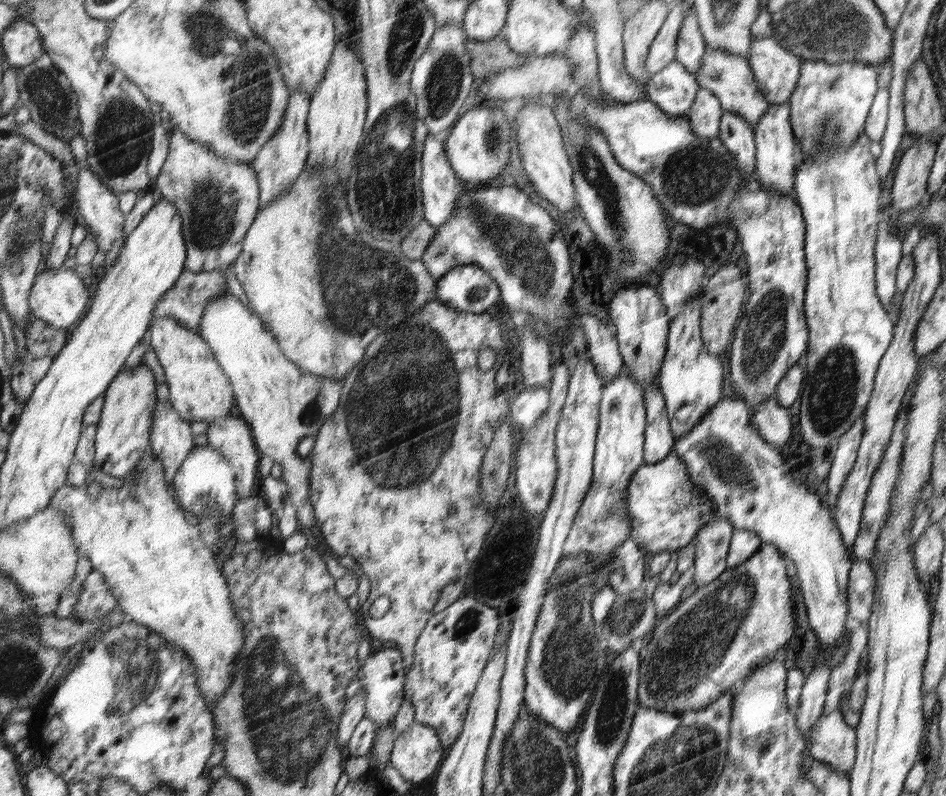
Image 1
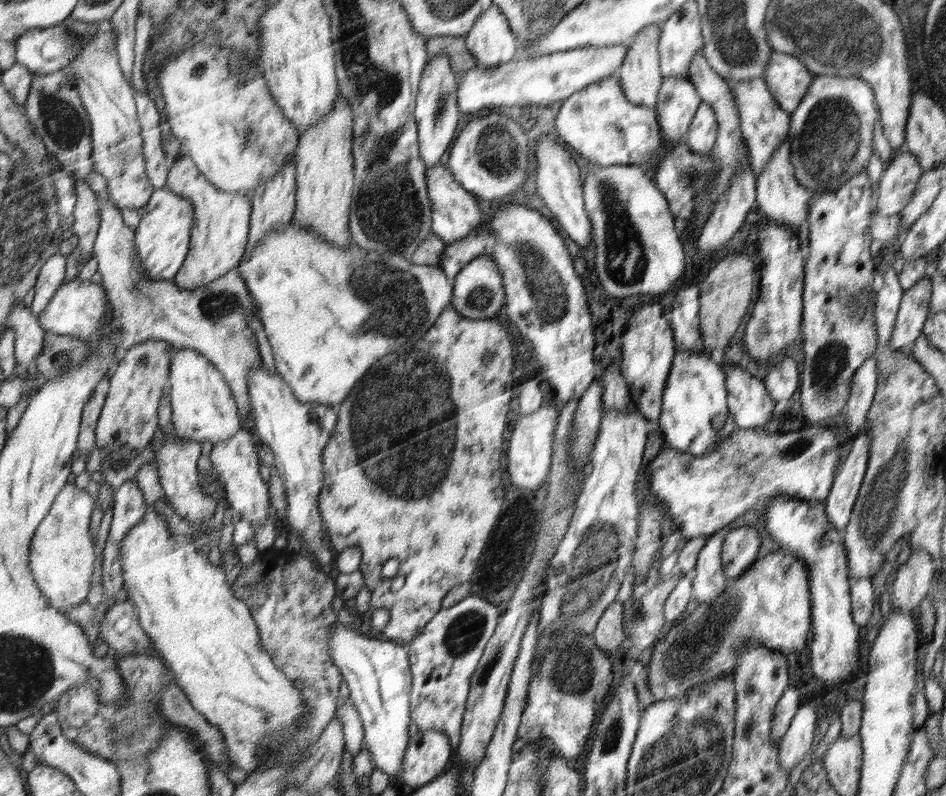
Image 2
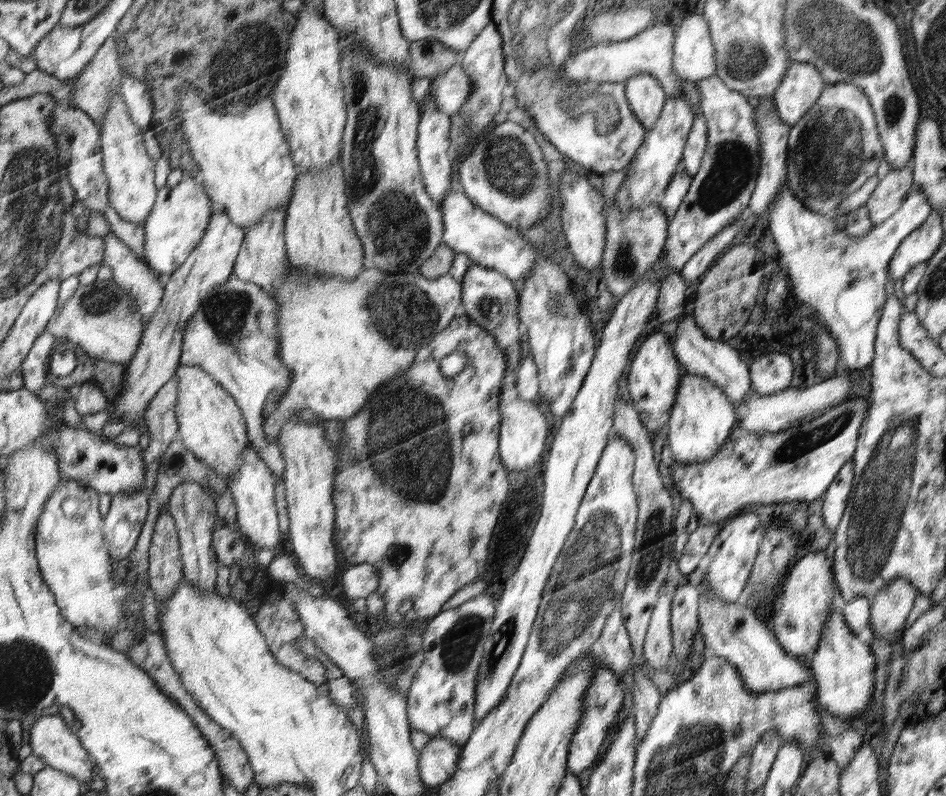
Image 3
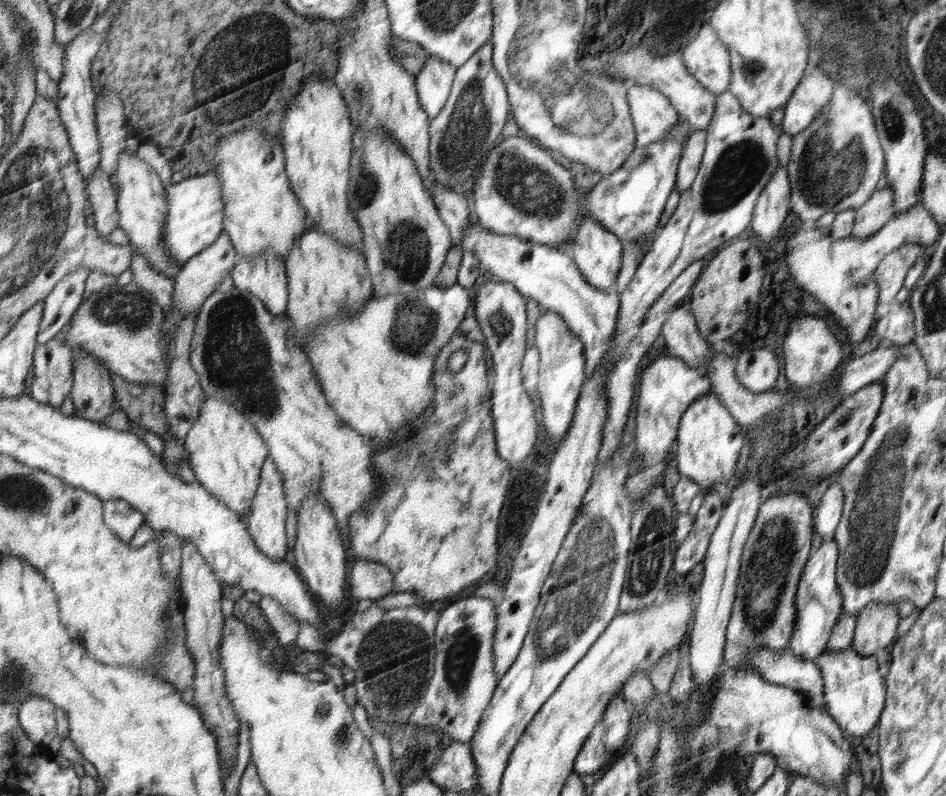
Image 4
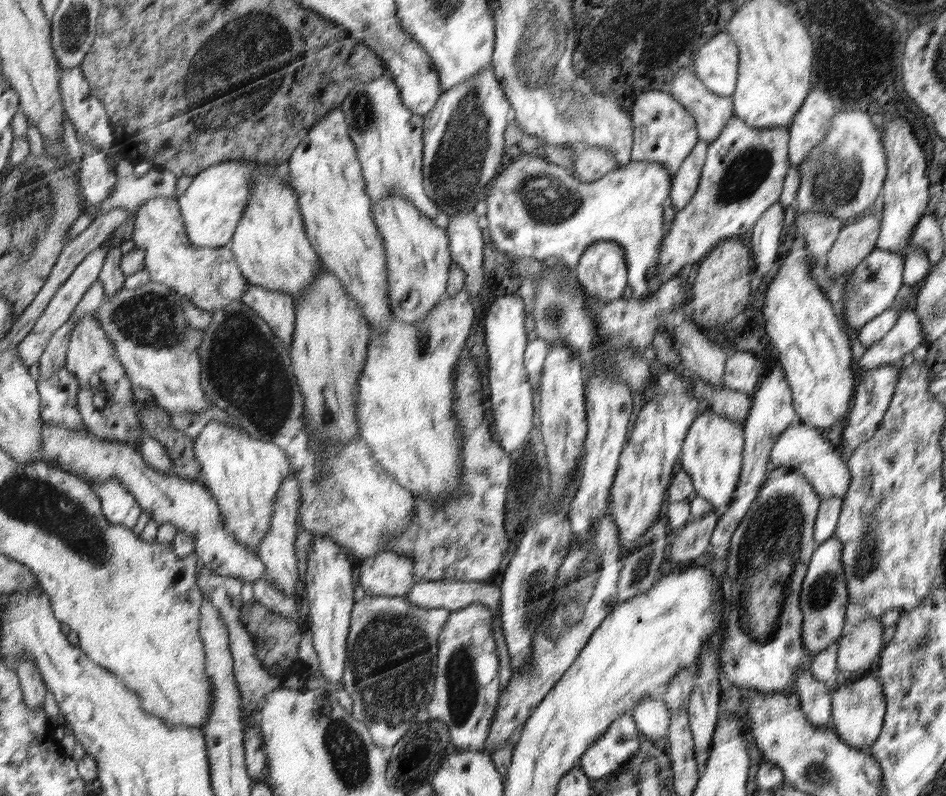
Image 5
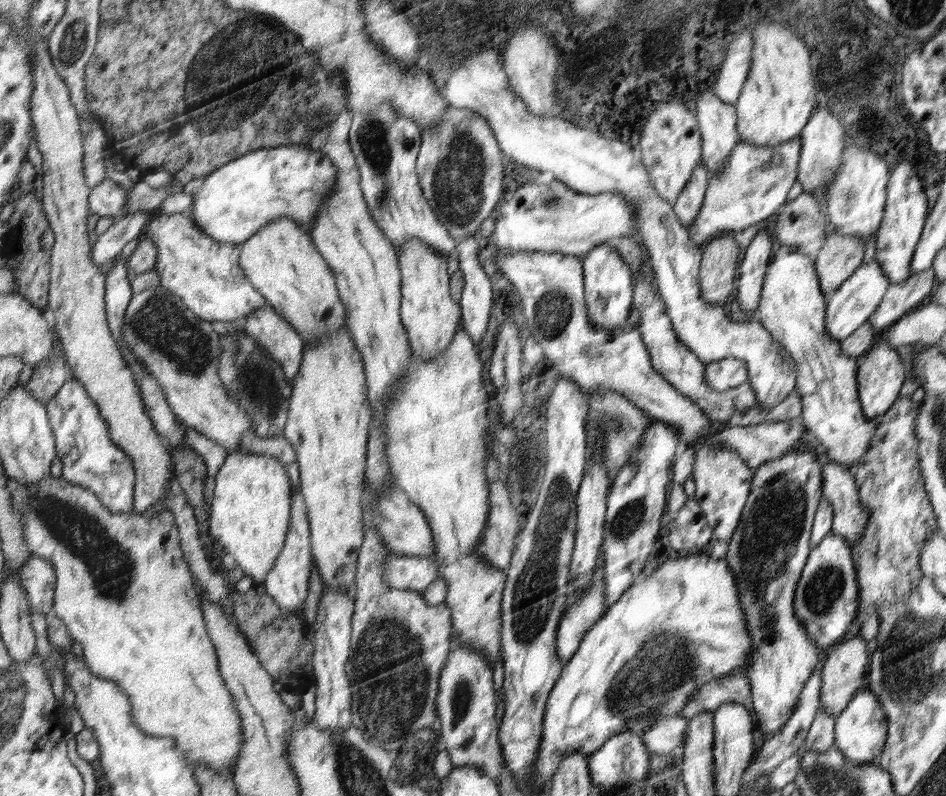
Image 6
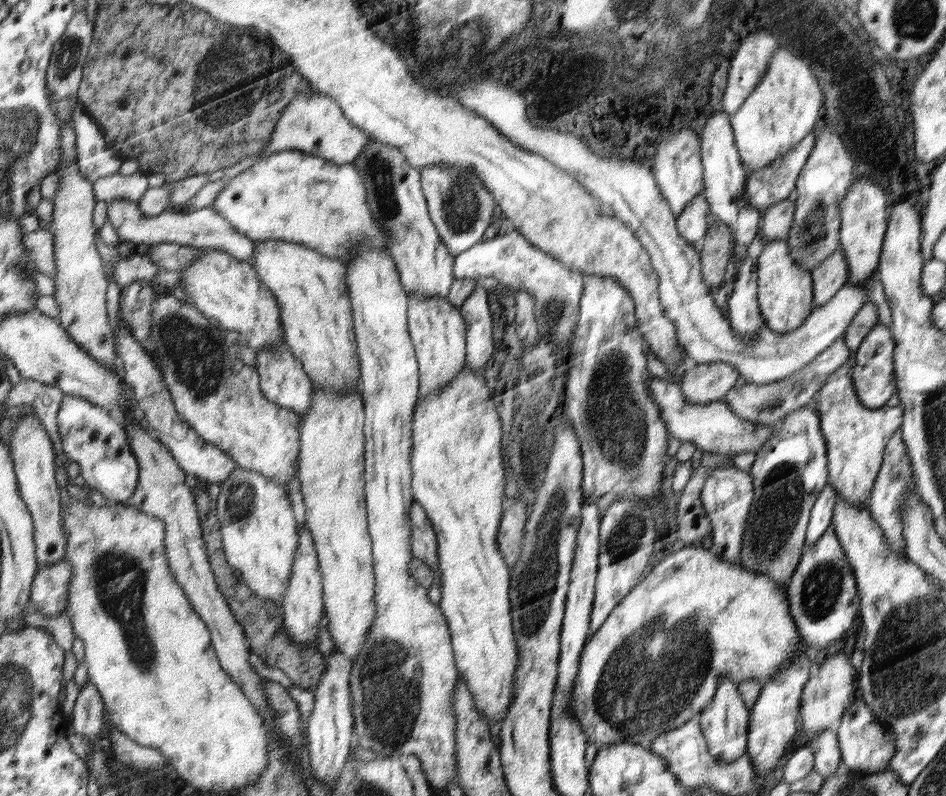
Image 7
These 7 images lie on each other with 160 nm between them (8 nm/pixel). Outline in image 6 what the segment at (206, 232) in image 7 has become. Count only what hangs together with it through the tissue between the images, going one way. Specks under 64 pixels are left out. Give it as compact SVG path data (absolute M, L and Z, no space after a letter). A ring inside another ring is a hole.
M104 179L91 192L91 209L99 216L119 218L127 204L127 191L111 179Z

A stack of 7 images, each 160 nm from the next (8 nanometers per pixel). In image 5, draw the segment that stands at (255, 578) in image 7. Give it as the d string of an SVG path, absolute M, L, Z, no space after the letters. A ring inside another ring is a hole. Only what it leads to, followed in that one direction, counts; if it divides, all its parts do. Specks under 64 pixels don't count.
M211 421L202 429L202 433L194 438L194 454L201 466L201 481L217 499L222 518L225 519L225 529L233 534L237 542L247 548L253 548L257 553L271 528L275 514L275 498L278 497L279 488L290 474L291 464L289 458L286 458L285 450L282 450L277 443L250 436L242 428L233 429L220 422Z

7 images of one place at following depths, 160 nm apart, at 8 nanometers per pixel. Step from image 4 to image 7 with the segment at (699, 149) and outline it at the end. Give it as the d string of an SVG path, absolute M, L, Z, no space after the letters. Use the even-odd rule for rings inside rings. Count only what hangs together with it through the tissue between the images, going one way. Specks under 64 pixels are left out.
M703 190L695 195L680 216L677 216L677 230L688 244L695 244L701 240L708 230L706 217L710 213L710 207L703 195Z

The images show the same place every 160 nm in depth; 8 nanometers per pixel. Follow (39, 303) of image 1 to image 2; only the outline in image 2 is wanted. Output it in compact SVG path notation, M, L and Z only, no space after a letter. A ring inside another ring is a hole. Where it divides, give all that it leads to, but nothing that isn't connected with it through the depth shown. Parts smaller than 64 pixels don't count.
M79 279L70 283L64 282L50 299L50 304L38 315L38 323L46 332L57 335L69 334L79 340L93 341L110 316L110 303L106 295L108 294L100 282L92 283Z

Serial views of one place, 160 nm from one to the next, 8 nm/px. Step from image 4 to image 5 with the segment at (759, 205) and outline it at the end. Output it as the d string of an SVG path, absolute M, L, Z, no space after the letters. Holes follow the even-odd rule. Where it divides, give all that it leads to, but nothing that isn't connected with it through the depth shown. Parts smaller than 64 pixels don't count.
M780 201L775 202L758 219L752 230L752 249L754 266L753 271L758 274L767 273L778 257L778 246L780 246L780 234L784 224L784 210Z

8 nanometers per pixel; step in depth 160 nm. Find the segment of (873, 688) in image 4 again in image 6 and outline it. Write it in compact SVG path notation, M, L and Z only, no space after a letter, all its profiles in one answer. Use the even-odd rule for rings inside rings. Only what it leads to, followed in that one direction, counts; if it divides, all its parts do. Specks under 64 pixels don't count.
M862 686L835 719L834 738L844 758L856 763L875 762L880 757L887 737L887 718L878 698L868 686Z

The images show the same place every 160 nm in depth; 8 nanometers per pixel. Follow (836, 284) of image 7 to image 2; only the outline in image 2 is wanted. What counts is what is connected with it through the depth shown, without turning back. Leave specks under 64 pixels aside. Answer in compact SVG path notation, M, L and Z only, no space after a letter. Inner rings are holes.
M906 149L897 154L884 168L884 175L876 188L877 212L882 217L898 214L913 197L922 173L914 154Z

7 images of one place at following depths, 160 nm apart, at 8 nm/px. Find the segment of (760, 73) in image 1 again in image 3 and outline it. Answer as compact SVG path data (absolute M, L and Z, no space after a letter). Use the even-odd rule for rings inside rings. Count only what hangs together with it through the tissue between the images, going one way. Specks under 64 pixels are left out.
M791 61L772 98L780 120L794 127L814 106L826 85L814 64Z

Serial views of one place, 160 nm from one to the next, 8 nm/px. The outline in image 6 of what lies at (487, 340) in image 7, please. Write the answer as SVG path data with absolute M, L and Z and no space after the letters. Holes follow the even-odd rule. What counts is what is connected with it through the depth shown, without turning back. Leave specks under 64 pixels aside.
M474 236L457 240L459 268L464 275L464 287L460 300L461 318L464 319L464 329L469 333L474 345L484 338L492 308L492 288L484 269L480 268L478 260L478 244Z

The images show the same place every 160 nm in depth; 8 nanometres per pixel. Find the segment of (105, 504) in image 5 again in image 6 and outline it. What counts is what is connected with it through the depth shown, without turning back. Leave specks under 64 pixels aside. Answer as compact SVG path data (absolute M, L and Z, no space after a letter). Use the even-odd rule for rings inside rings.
M69 378L54 395L54 398L48 402L46 408L49 423L52 424L54 435L57 436L58 458L63 464L61 478L70 484L93 491L106 508L113 513L132 513L133 494L136 492L136 470L133 461L121 447L114 444L109 426L106 426L97 404L90 398L85 386L73 378Z

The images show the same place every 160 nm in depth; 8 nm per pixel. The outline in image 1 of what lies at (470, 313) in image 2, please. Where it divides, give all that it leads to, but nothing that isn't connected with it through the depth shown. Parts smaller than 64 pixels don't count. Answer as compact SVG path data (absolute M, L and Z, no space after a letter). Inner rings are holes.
M471 264L449 270L437 281L439 302L465 313L480 314L498 300L498 286L485 268Z

